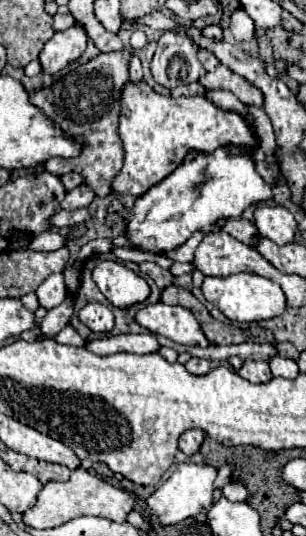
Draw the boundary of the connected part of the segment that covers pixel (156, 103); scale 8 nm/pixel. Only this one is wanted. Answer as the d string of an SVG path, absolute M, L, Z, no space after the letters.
M128 83L122 93L122 113L118 133L124 141L124 165L112 181L112 191L144 195L150 187L172 173L190 151L214 153L218 147L236 145L240 153L256 147L256 135L250 123L232 111L216 107L206 97L164 97L154 93L146 83Z

